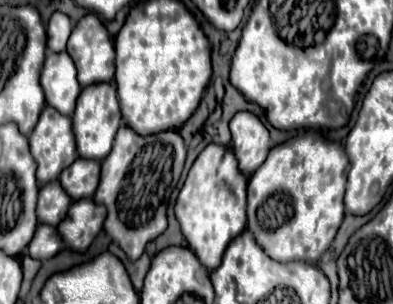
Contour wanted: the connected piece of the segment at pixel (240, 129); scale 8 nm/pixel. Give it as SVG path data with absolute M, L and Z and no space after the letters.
M240 111L230 121L232 143L230 149L240 163L240 171L250 177L264 161L270 151L270 135L262 121L248 111Z

